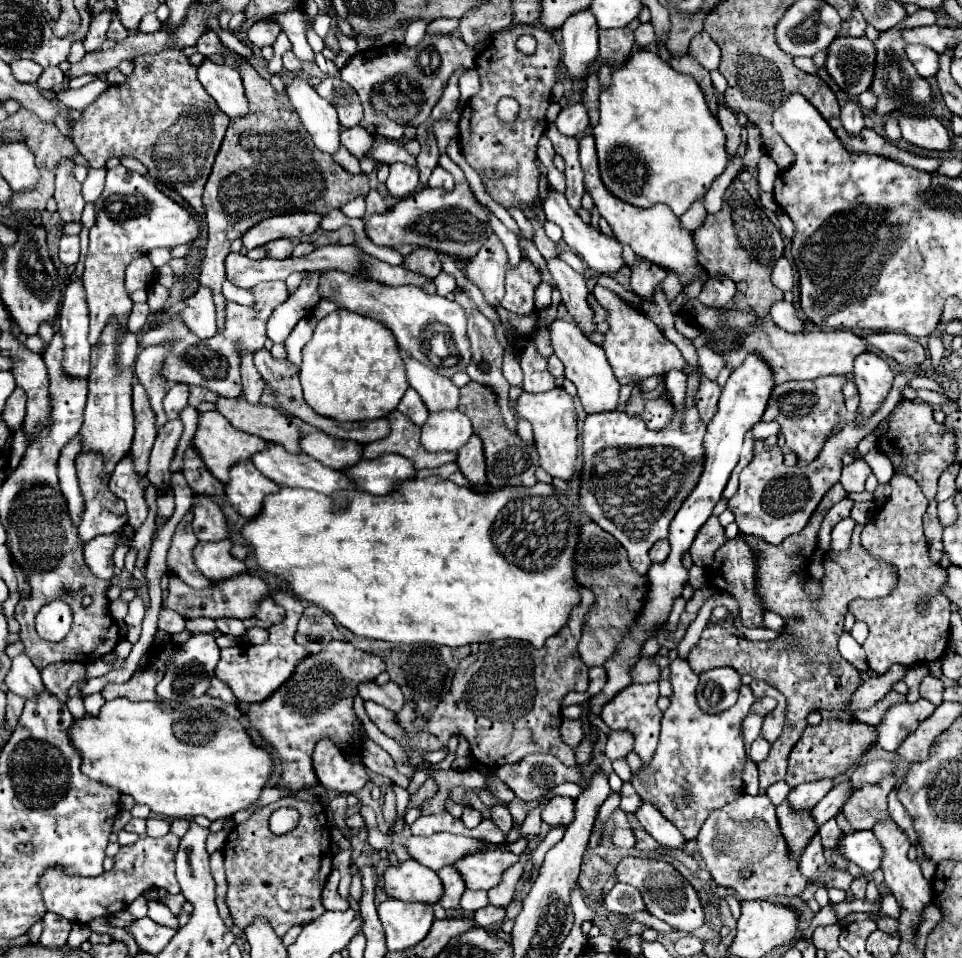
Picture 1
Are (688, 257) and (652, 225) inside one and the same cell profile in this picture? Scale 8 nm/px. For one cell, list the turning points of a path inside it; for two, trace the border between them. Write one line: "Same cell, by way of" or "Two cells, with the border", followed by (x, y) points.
Same cell, by way of (669, 247)

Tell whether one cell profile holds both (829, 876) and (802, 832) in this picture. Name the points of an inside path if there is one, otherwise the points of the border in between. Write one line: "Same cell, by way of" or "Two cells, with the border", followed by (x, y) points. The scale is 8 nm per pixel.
Two cells, with the border (799, 863), (800, 858), (804, 853), (804, 850), (808, 847), (809, 841), (812, 841), (812, 838), (817, 833)

